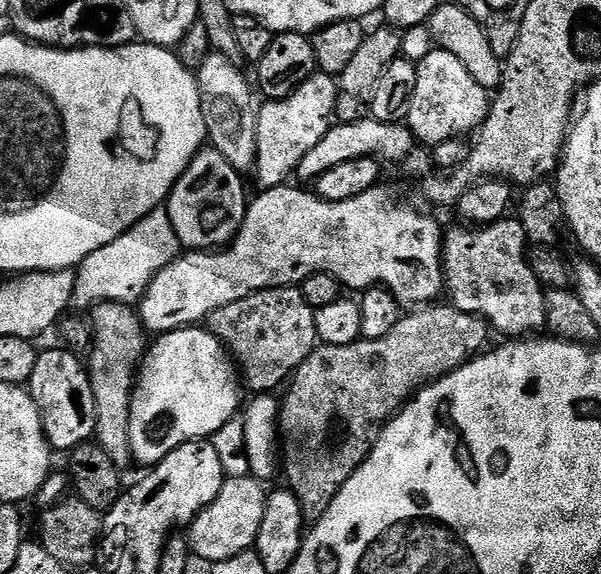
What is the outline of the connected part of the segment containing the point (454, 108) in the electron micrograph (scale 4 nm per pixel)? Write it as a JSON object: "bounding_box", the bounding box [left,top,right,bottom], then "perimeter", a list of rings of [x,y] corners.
{"bounding_box":[406,49,490,145],"perimeter":[[[433,49],[424,60],[416,63],[416,72],[418,85],[414,85],[414,97],[408,106],[406,125],[419,142],[421,139],[429,145],[437,145],[468,137],[468,134],[471,136],[483,127],[490,108],[489,88],[482,86],[470,69],[466,69],[466,65],[454,57],[454,53]]]}

